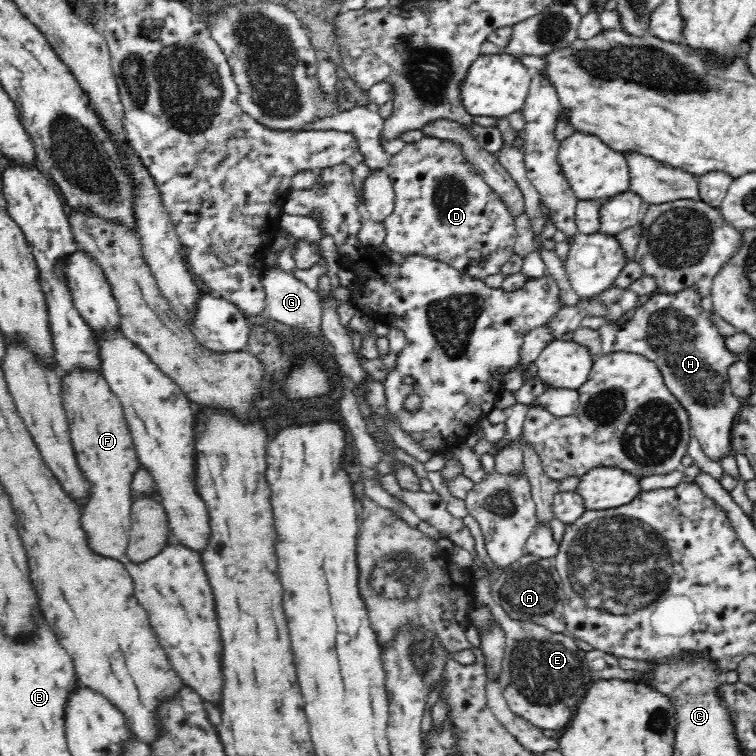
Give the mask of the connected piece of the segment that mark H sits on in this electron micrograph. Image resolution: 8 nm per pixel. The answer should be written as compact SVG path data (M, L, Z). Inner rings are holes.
M686 289L679 293L654 292L643 306L636 308L631 320L624 323L606 322L600 328L599 333L603 354L634 353L656 363L658 370L662 373L666 388L687 411L691 429L706 456L718 462L722 456L731 454L731 431L739 413L740 402L736 396L732 395L728 368L744 357L728 349L725 336L720 334L720 330L712 322L710 313L700 306L697 292L694 289Z

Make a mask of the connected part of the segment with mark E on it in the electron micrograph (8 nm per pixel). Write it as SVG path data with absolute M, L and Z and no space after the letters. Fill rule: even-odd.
M503 608L498 610L498 623L506 631L501 693L509 709L542 730L559 733L576 714L584 695L594 683L586 665L586 651L567 632L554 634L534 622L512 620Z

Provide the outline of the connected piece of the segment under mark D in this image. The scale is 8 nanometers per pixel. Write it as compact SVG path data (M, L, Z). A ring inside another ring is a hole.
M423 137L406 146L384 168L395 192L394 210L384 219L385 244L390 252L402 255L419 254L445 262L460 272L483 280L500 274L502 266L515 256L514 245L518 238L515 218L504 197L482 178L467 162L458 144L439 138Z

